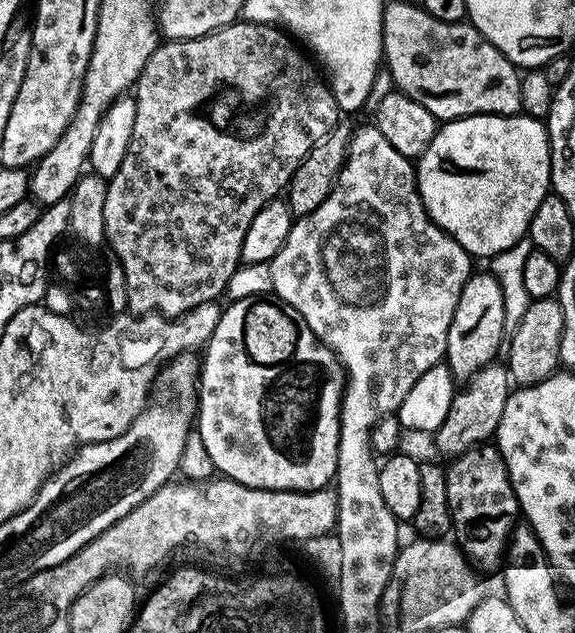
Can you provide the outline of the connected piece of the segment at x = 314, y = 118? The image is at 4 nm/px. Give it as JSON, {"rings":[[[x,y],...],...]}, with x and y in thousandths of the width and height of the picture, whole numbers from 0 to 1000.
{"rings":[[[416,32],[402,41],[383,44],[367,54],[327,63],[283,65],[264,82],[250,114],[240,122],[230,153],[237,164],[237,196],[230,201],[230,221],[223,240],[216,240],[216,259],[202,278],[188,283],[181,310],[181,360],[184,382],[198,393],[203,419],[212,422],[219,444],[219,482],[235,499],[261,499],[273,493],[297,506],[323,496],[348,480],[362,480],[384,472],[395,463],[398,439],[421,414],[421,387],[431,368],[431,354],[459,329],[463,319],[478,318],[504,291],[504,280],[522,265],[529,246],[553,223],[570,215],[570,209],[591,191],[591,175],[577,152],[572,134],[557,122],[548,100],[523,85],[513,62],[496,46],[463,41],[456,35]]]}

